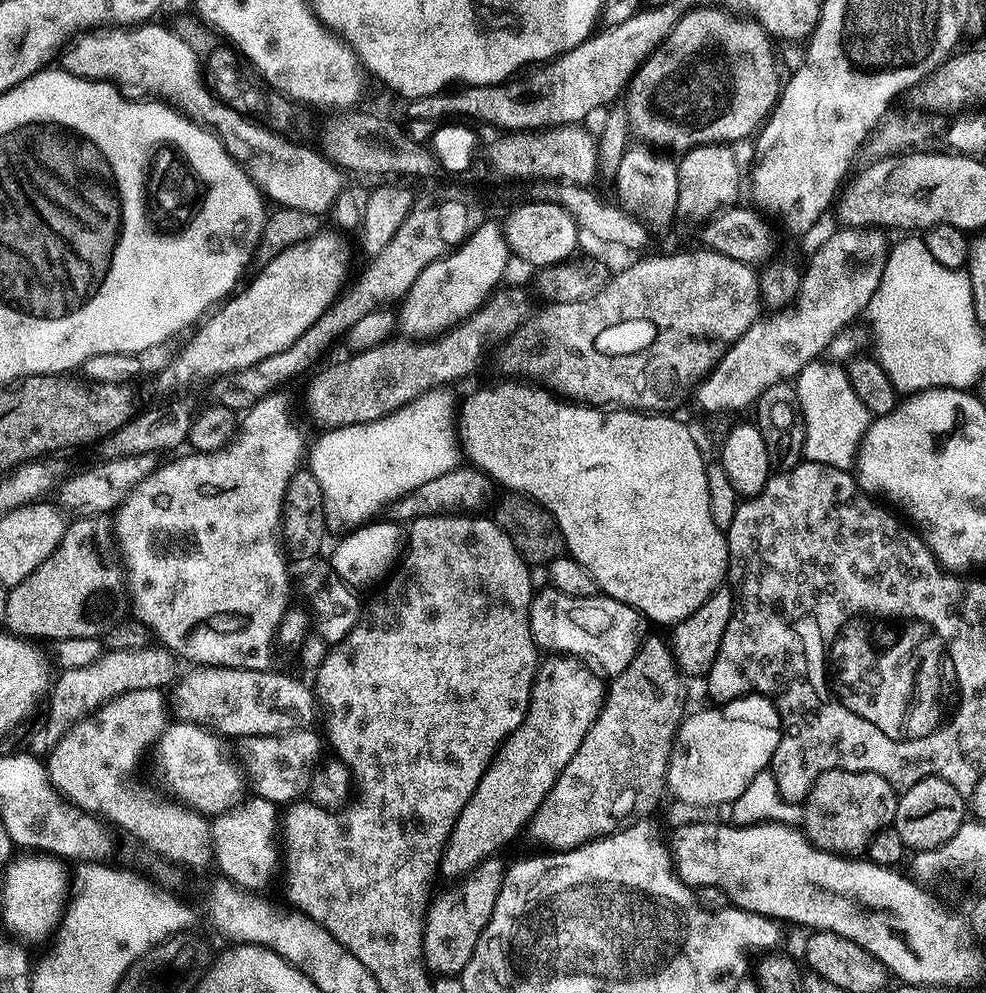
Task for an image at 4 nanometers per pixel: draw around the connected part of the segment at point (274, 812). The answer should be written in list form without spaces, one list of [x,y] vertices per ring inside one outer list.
[[[251,795],[250,798],[241,799],[229,806],[225,811],[217,814],[211,819],[209,825],[210,850],[221,870],[219,872],[227,879],[240,887],[259,888],[271,874],[275,864],[278,864],[278,848],[274,846],[272,840],[274,832],[278,830],[278,808],[268,799],[263,799],[258,795]]]

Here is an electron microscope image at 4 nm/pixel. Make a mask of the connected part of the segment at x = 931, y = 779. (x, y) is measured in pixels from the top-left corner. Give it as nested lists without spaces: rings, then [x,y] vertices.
[[[927,776],[899,793],[896,801],[894,827],[902,834],[905,849],[917,848],[920,852],[931,853],[956,837],[956,832],[966,822],[966,798],[950,782],[941,776]]]

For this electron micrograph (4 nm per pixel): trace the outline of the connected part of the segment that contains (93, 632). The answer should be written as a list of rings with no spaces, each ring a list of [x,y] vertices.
[[[92,518],[73,519],[65,527],[62,542],[58,542],[54,554],[50,554],[50,558],[46,558],[46,562],[42,562],[38,570],[22,578],[22,582],[8,588],[6,614],[2,617],[2,624],[11,635],[31,638],[33,641],[55,642],[66,638],[99,637],[109,627],[113,619],[112,599],[116,596],[116,587],[119,584],[121,587],[122,576],[100,557],[100,532],[96,529],[96,524],[97,521]]]

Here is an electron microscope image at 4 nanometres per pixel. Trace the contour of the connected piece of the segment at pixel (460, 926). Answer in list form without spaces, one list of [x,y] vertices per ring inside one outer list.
[[[500,858],[484,860],[459,882],[453,883],[456,884],[453,888],[446,889],[437,900],[435,897],[429,903],[424,918],[424,965],[427,966],[429,973],[442,977],[455,976],[463,972],[466,962],[470,962],[474,954],[474,946],[478,946],[478,938],[482,938],[482,930],[486,930],[486,922],[490,922],[494,914],[494,902],[504,881],[505,867],[505,861],[500,861]]]

